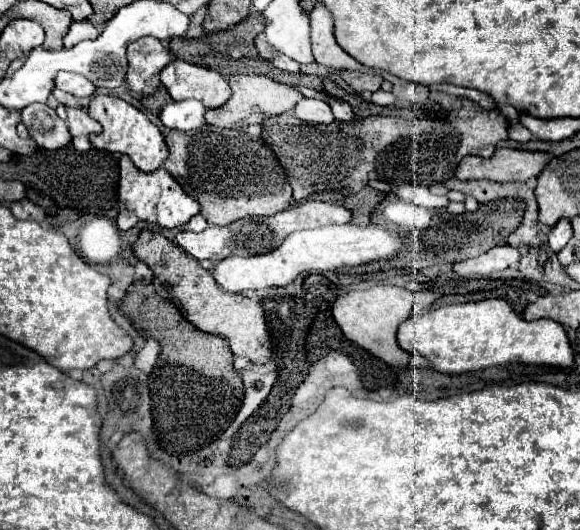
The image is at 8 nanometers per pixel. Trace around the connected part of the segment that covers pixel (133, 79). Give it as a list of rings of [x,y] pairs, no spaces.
[[[141,37],[127,49],[127,85],[131,91],[141,95],[155,93],[157,87],[161,87],[159,73],[163,67],[167,67],[175,57],[171,51],[155,37]]]

